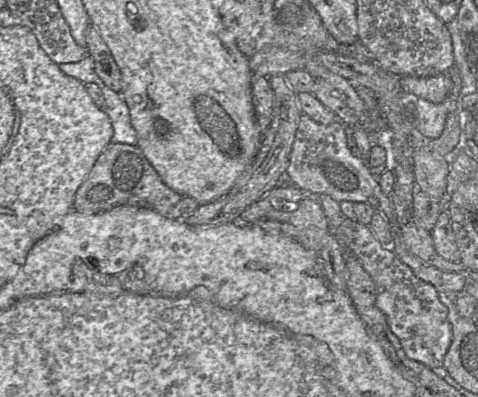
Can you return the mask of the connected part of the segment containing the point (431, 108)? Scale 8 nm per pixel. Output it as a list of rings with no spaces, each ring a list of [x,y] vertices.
[[[418,97],[415,105],[416,128],[427,138],[438,138],[444,129],[447,115],[458,111],[457,99],[448,97],[442,103],[433,103]]]

